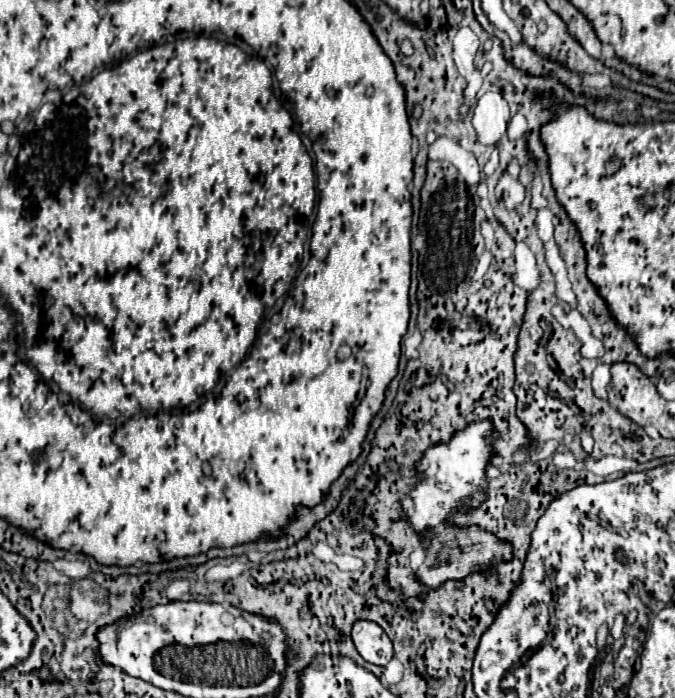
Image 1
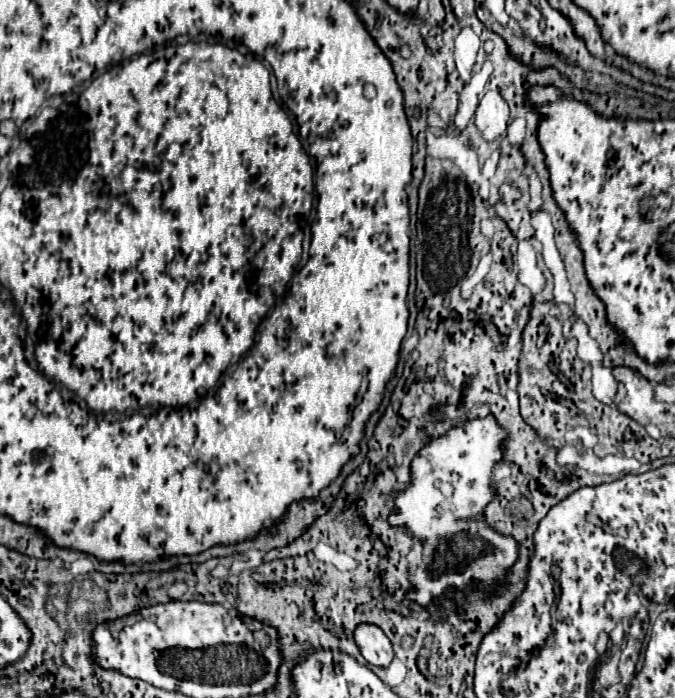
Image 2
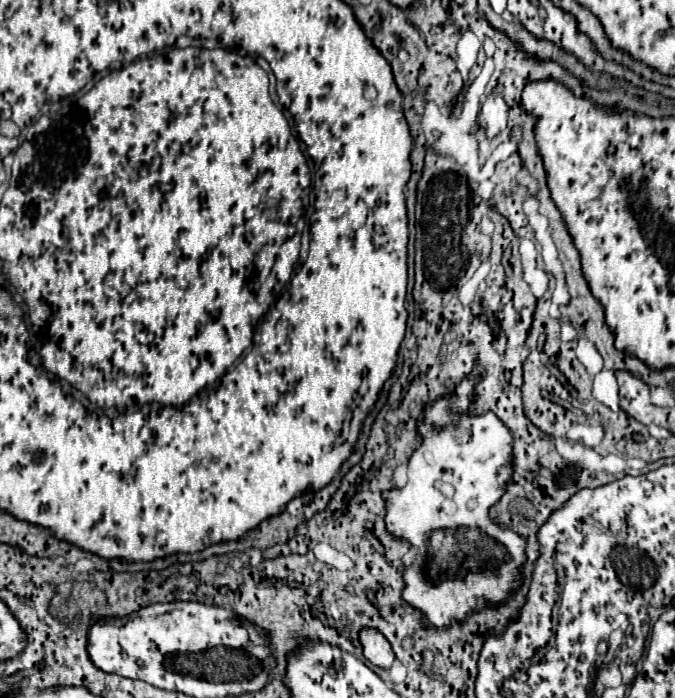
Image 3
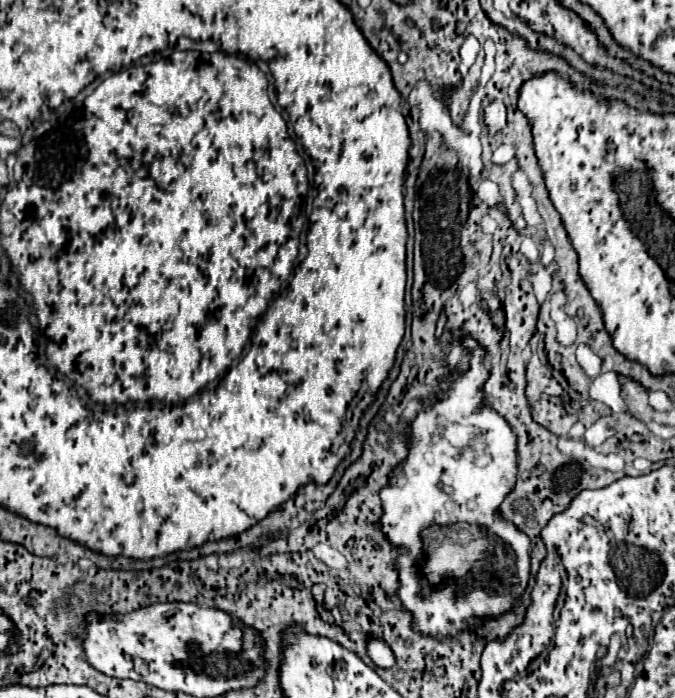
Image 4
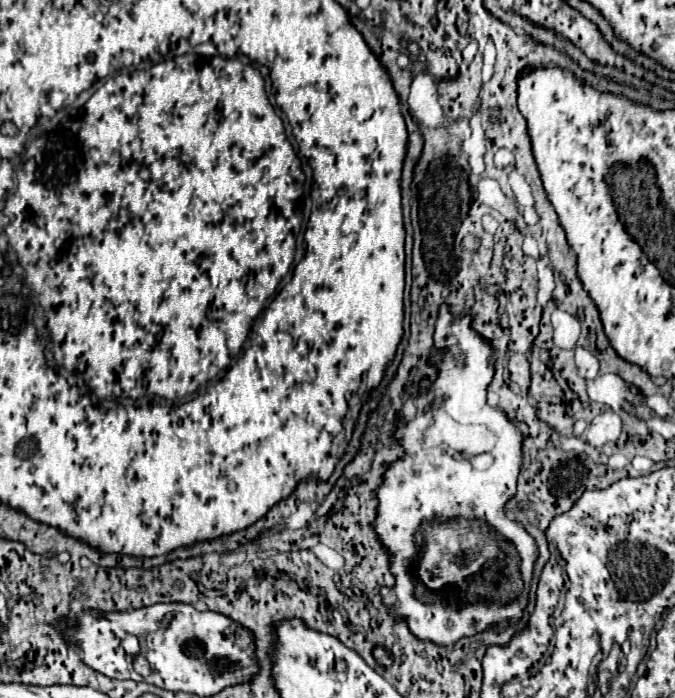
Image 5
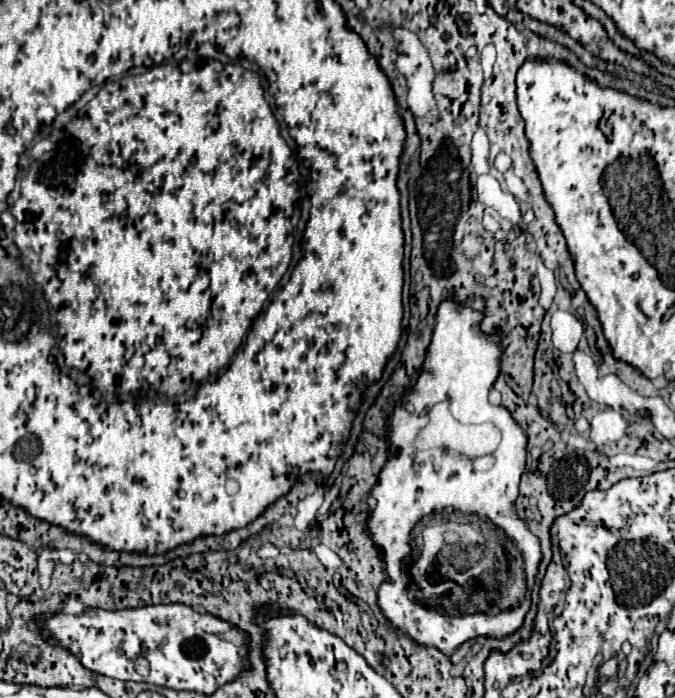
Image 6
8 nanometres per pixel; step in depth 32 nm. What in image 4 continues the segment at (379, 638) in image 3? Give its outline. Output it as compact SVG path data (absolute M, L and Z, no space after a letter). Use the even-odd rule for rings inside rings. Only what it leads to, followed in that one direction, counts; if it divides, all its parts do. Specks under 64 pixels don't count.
M370 636L368 638L368 644L366 644L366 654L368 658L380 666L380 668L392 668L396 664L396 658L392 656L392 650L388 648L388 644L376 636Z

